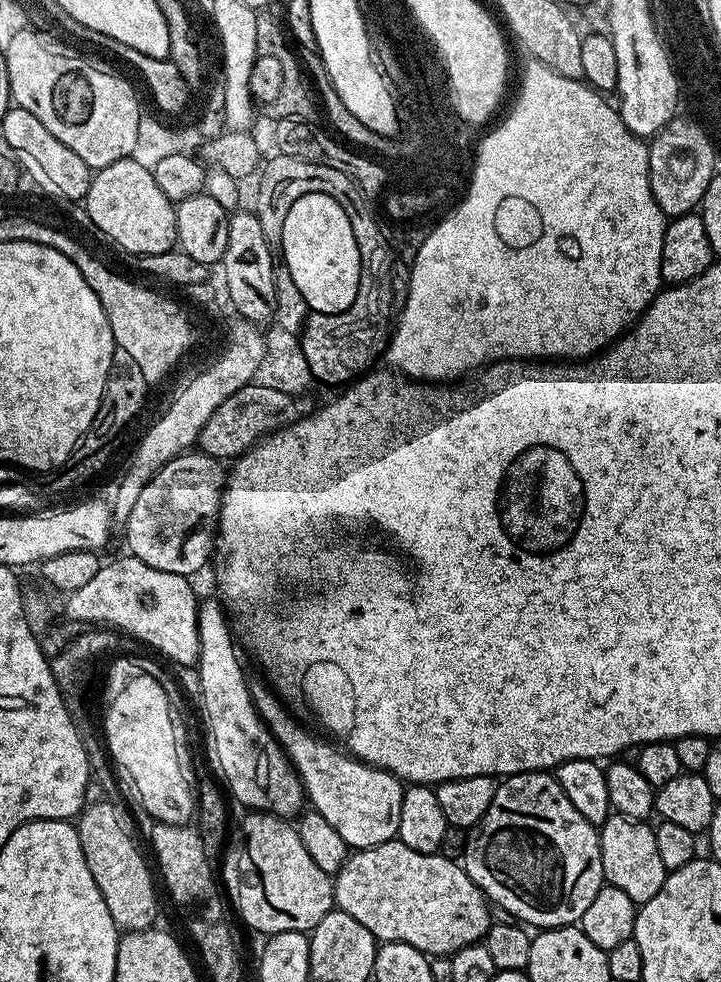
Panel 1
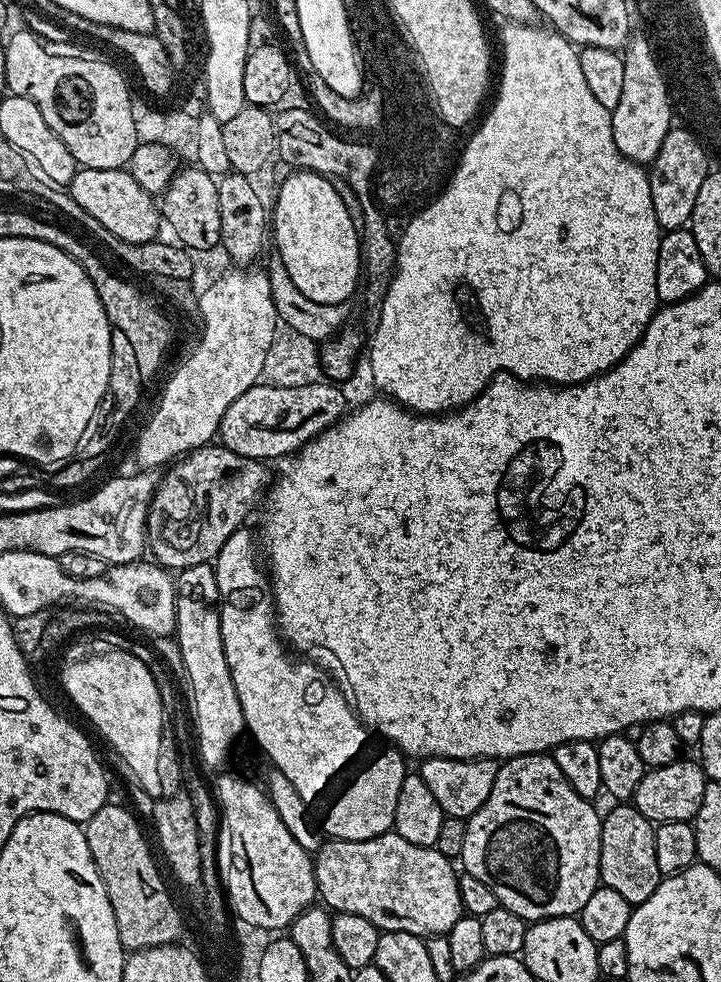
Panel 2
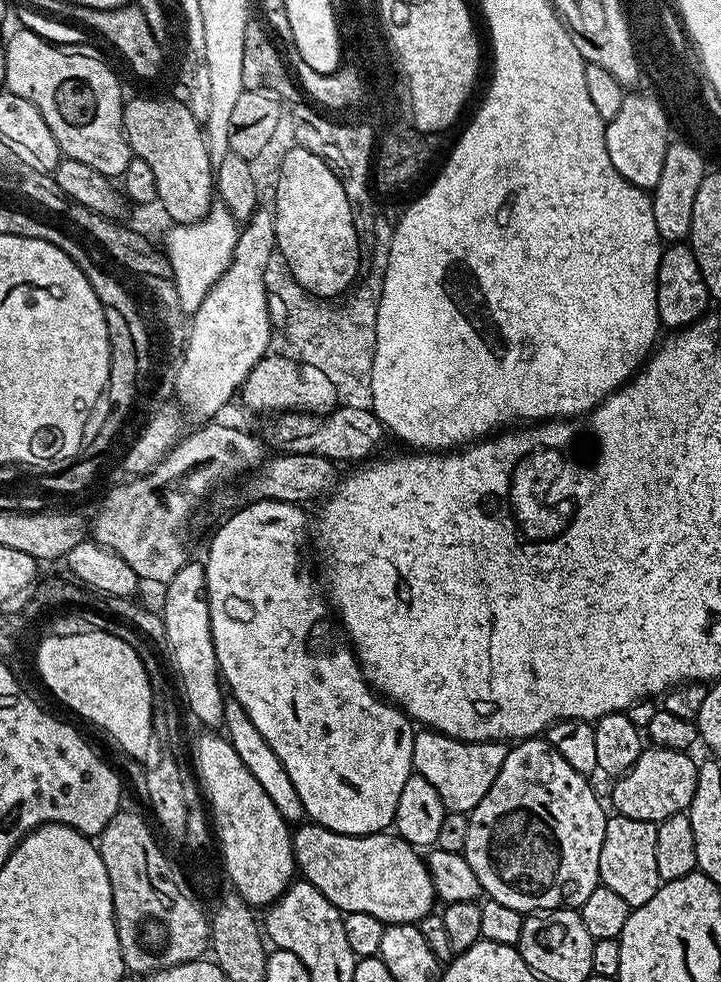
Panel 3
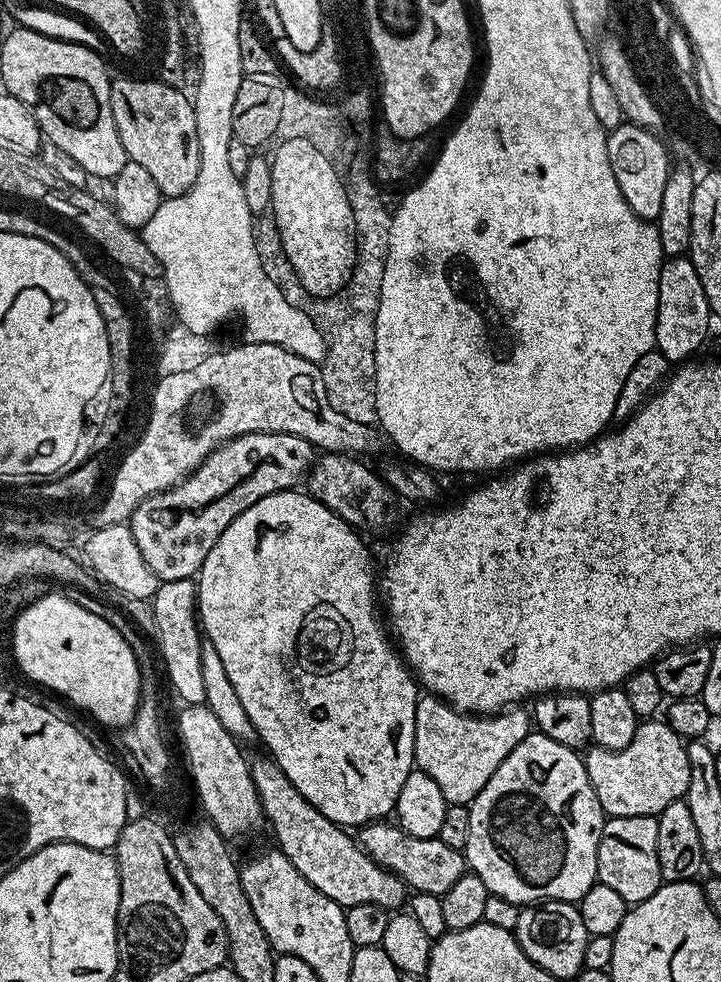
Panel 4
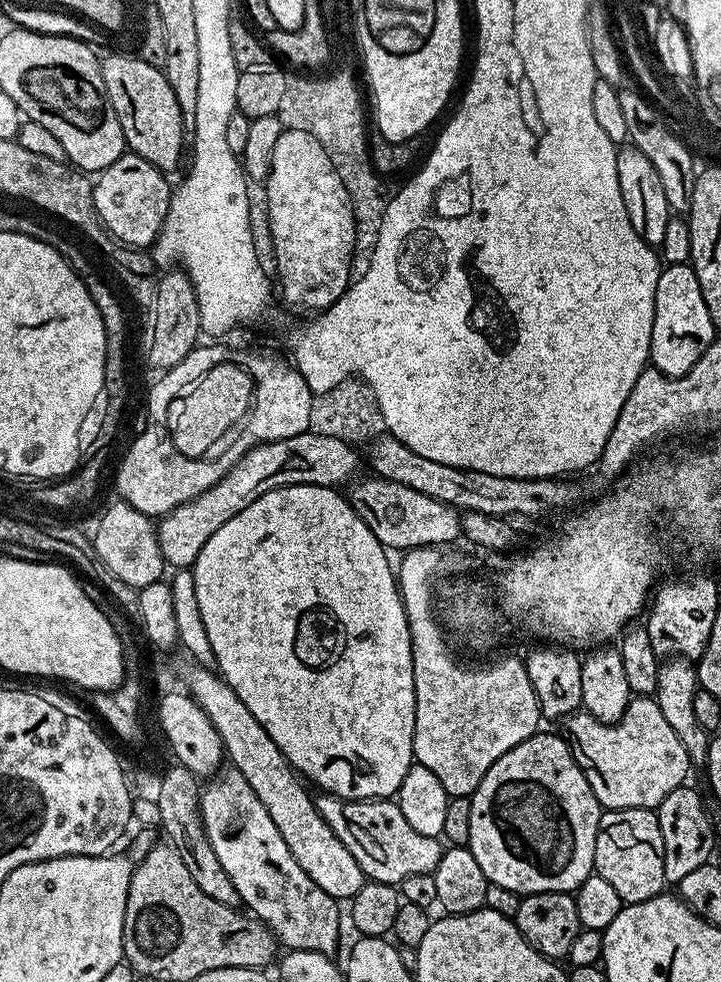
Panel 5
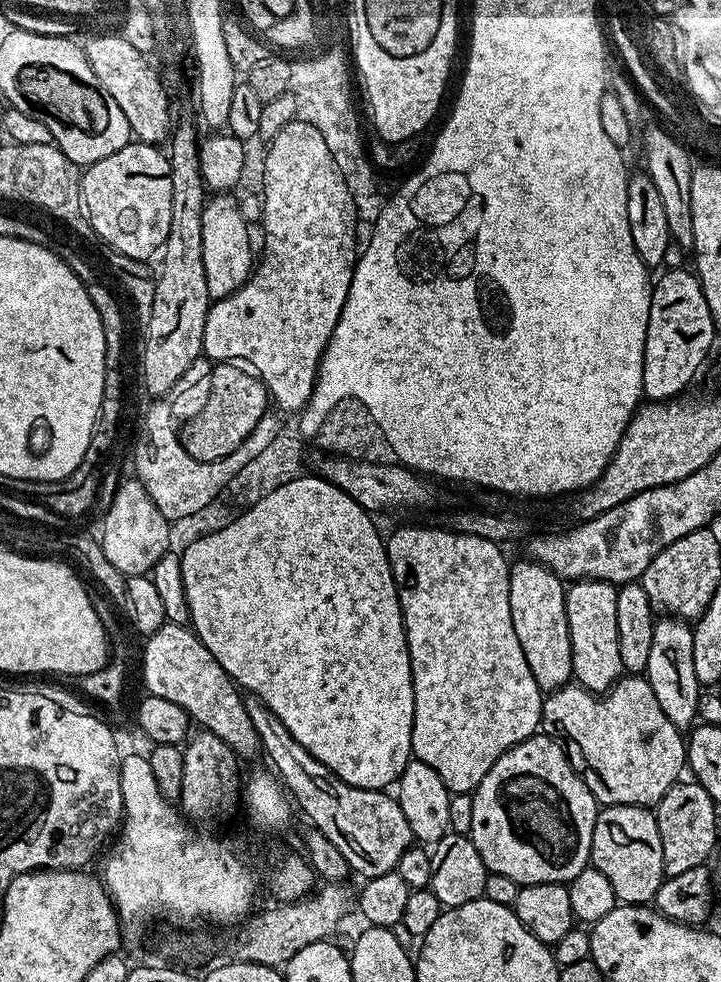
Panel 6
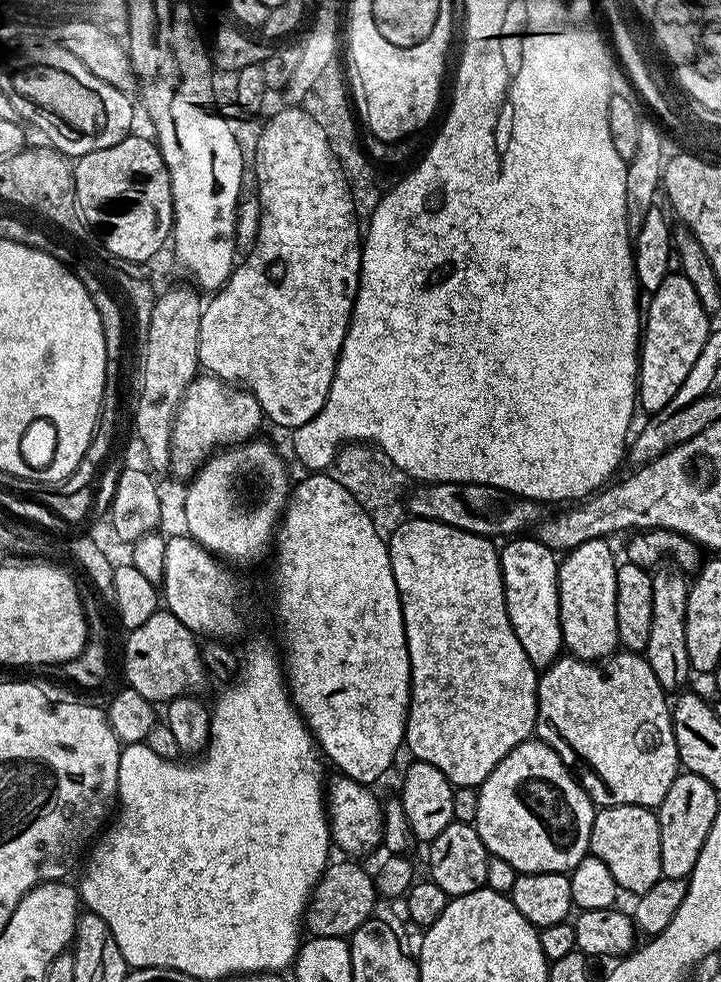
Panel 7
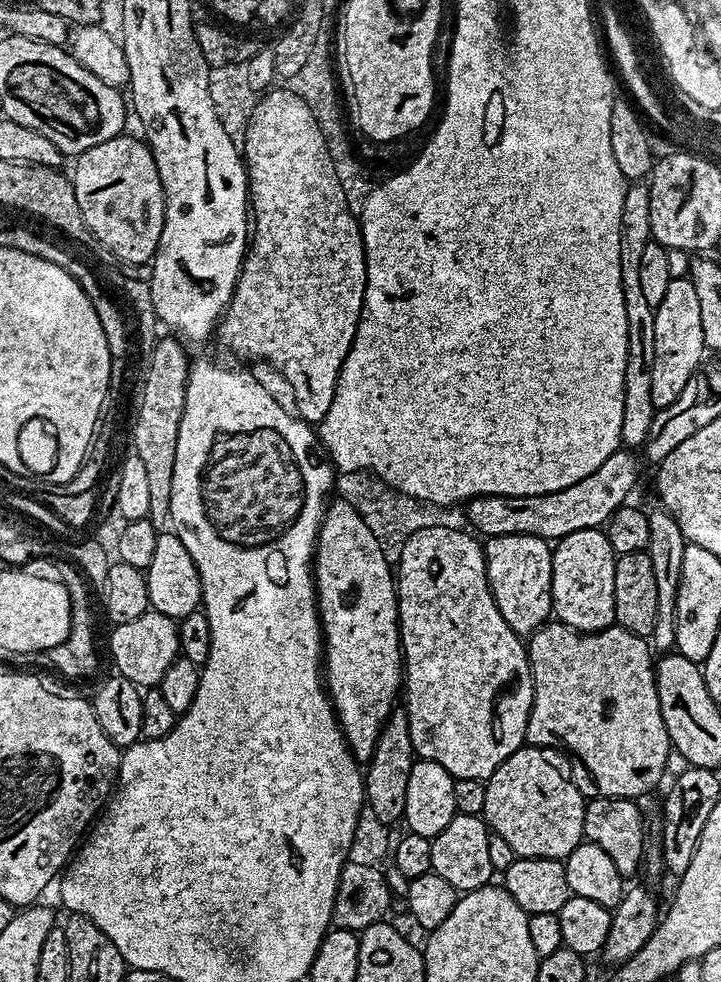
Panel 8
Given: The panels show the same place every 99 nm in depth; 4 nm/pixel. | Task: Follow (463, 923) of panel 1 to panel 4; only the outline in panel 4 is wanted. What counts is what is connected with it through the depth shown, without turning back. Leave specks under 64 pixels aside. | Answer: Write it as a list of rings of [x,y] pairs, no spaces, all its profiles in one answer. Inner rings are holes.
[[[267,754],[252,756],[248,765],[254,778],[254,786],[258,790],[260,804],[264,808],[264,819],[276,835],[275,847],[294,862],[298,874],[306,878],[326,898],[338,902],[347,910],[354,906],[373,904],[389,910],[396,910],[404,900],[406,885],[399,876],[389,872],[382,865],[367,855],[355,839],[347,836],[345,829],[339,824],[330,822],[326,814],[319,812],[296,787],[286,778],[284,771],[276,765],[276,761]]]

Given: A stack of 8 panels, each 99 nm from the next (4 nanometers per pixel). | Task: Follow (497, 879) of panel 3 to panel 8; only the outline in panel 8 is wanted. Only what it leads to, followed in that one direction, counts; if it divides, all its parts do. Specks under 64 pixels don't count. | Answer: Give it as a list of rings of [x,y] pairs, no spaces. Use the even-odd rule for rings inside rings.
[[[525,746],[510,754],[510,758],[506,758],[506,762],[502,762],[498,770],[494,770],[494,774],[486,781],[486,806],[482,819],[495,835],[506,838],[510,850],[514,850],[517,857],[564,860],[585,839],[586,797],[565,773],[563,776],[544,756],[547,756],[545,749],[539,746]]]

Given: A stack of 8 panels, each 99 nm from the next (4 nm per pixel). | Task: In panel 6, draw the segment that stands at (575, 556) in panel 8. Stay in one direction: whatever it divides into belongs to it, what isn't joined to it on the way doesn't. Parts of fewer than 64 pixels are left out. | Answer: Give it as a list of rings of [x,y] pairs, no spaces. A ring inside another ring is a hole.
[[[577,580],[567,589],[564,605],[566,606],[566,618],[570,626],[570,646],[572,647],[572,675],[575,683],[581,688],[586,688],[590,692],[603,694],[612,691],[616,687],[621,676],[625,675],[624,667],[622,666],[622,653],[618,651],[618,602],[616,601],[617,585],[608,584],[605,580]]]

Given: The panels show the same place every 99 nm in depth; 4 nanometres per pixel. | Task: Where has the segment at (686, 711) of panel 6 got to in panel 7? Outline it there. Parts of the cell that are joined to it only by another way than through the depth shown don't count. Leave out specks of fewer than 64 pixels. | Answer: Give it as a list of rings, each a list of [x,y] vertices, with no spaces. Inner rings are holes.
[[[660,566],[652,572],[654,586],[654,618],[650,622],[650,642],[646,659],[654,678],[663,686],[665,693],[672,694],[693,675],[686,654],[686,602],[688,601],[689,581],[684,581],[685,573],[679,567]]]

